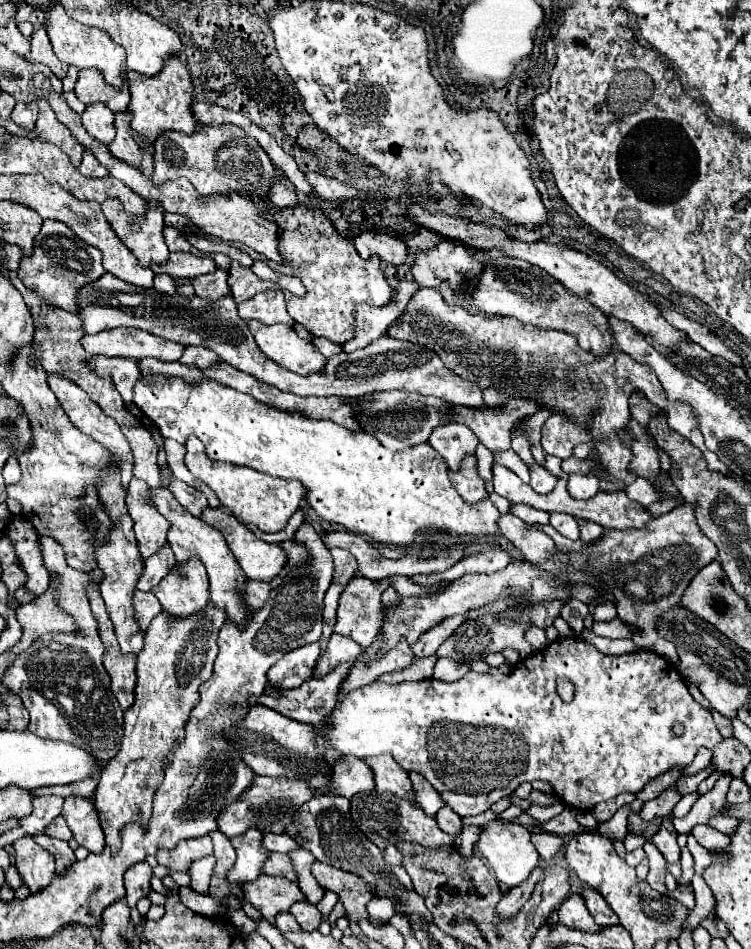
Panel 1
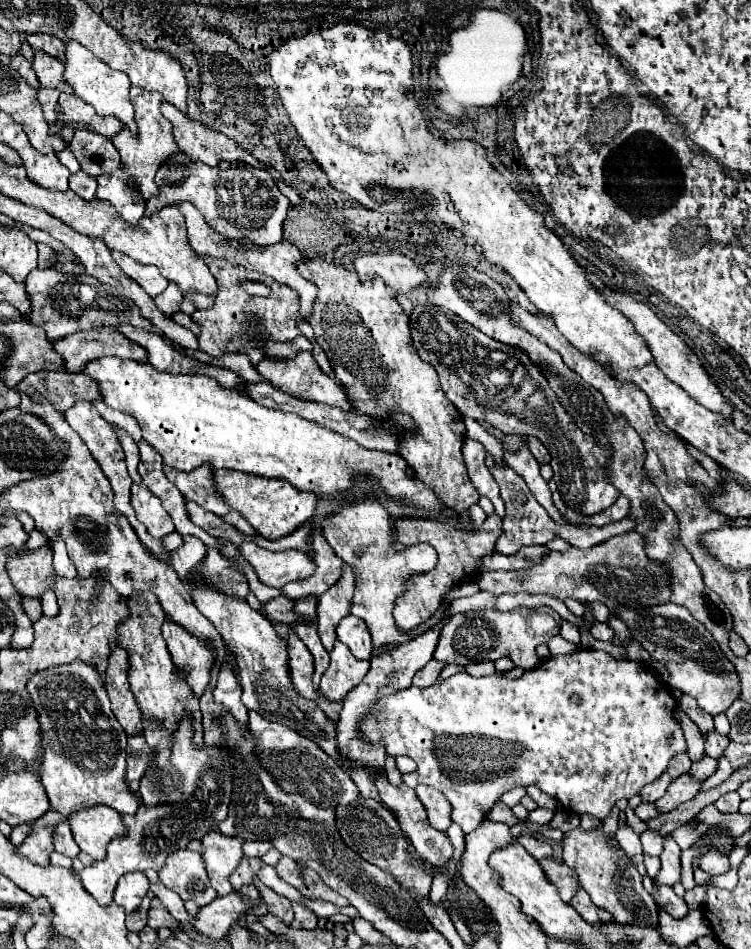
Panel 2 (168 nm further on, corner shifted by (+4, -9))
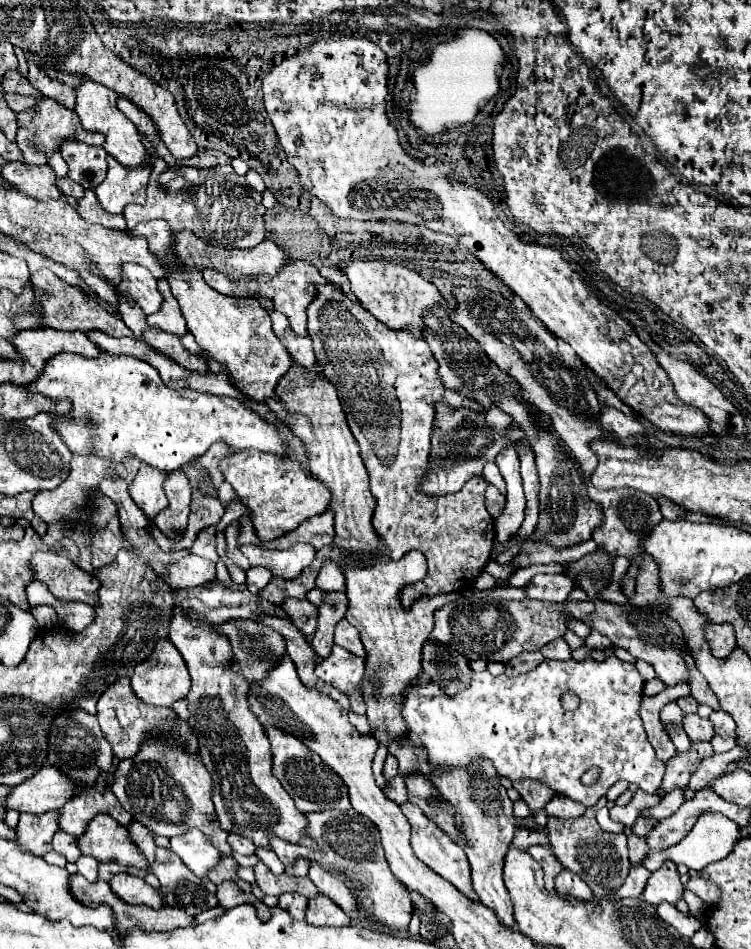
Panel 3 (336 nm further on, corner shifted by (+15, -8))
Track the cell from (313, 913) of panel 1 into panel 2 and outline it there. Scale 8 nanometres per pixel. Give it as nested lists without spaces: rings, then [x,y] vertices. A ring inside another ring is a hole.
[[[293,901],[293,921],[289,923],[289,927],[293,929],[313,929],[317,927],[317,915],[303,903],[303,901]]]

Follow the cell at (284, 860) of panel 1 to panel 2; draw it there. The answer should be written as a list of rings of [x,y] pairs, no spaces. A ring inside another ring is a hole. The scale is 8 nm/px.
[[[243,857],[239,867],[231,873],[231,885],[233,885],[233,891],[237,893],[241,889],[241,885],[245,883],[251,883],[253,881],[253,875],[257,875],[257,871],[263,867],[263,861],[261,859],[251,859],[251,857]]]

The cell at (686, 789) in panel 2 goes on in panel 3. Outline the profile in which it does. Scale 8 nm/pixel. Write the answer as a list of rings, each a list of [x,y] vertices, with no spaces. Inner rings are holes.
[[[700,742],[700,744],[692,744],[690,750],[686,754],[676,754],[672,758],[672,762],[666,764],[666,772],[664,772],[664,780],[662,780],[662,794],[672,792],[676,788],[686,790],[692,774],[698,770],[700,762],[704,758],[710,758],[714,754],[712,744],[708,742]]]

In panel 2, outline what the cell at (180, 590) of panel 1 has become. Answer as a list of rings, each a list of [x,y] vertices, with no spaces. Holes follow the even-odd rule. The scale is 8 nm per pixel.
[[[173,621],[163,623],[163,637],[167,641],[173,663],[187,675],[187,683],[197,697],[203,695],[209,685],[209,673],[213,667],[213,651],[203,641],[195,639],[183,627]]]

